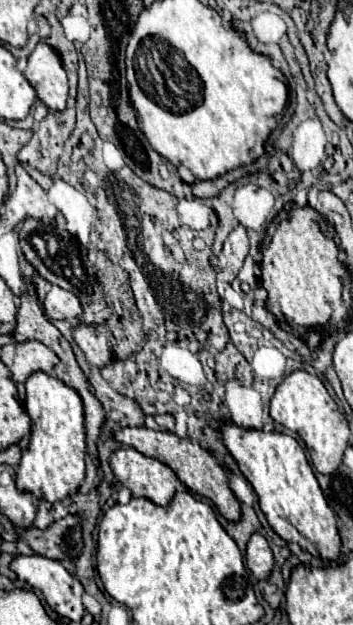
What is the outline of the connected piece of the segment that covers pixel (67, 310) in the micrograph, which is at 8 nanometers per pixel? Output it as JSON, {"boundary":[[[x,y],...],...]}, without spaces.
{"boundary":[[[52,286],[52,290],[44,298],[44,310],[52,320],[74,320],[80,318],[82,306],[78,296],[60,286]]]}

